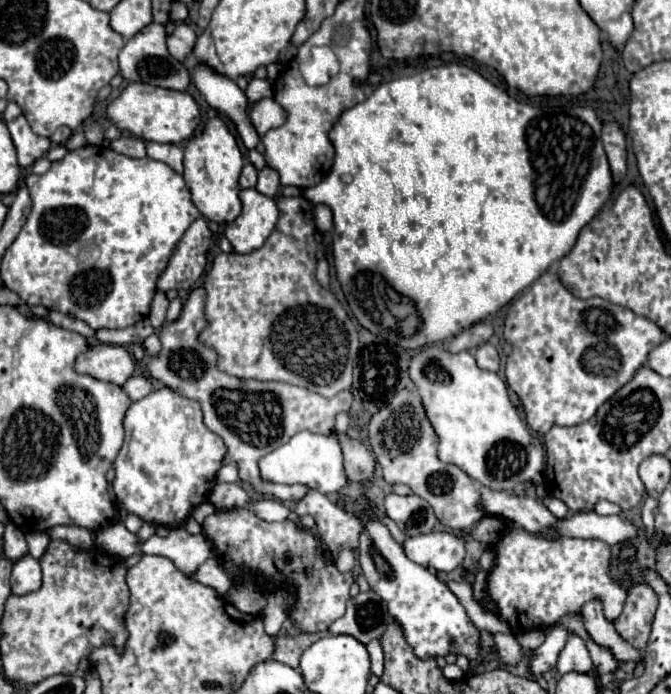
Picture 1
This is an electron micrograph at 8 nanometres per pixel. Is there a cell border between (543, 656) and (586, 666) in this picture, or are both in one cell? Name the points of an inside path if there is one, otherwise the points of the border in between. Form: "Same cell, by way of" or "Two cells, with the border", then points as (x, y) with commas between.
Two cells, with the border (556, 668), (559, 656), (561, 655), (561, 650), (563, 650), (563, 648), (565, 647), (565, 644), (569, 639), (570, 633)

